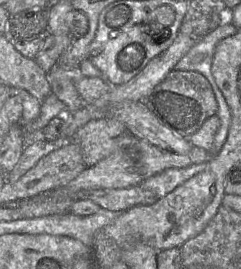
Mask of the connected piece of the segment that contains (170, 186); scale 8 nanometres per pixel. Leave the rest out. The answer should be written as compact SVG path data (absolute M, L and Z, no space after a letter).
M206 163L194 164L184 168L169 168L145 179L137 186L147 191L150 197L156 198L157 201L167 196L185 181L204 171L205 168Z

